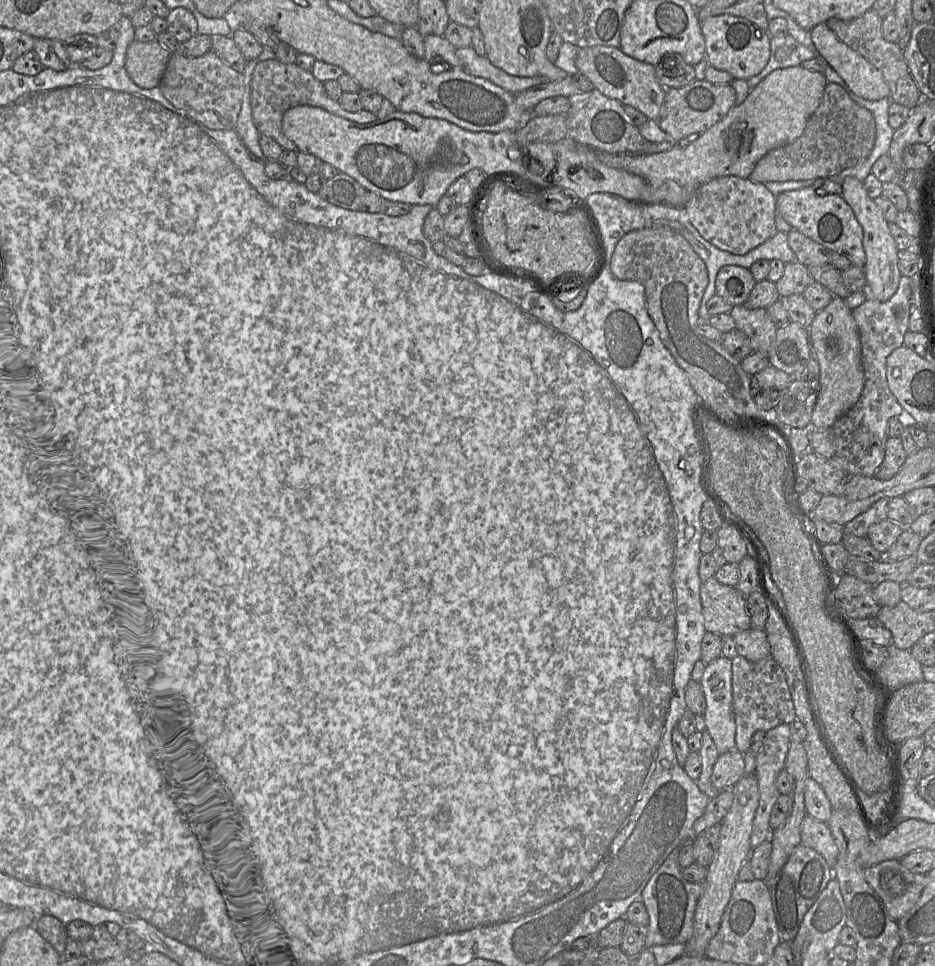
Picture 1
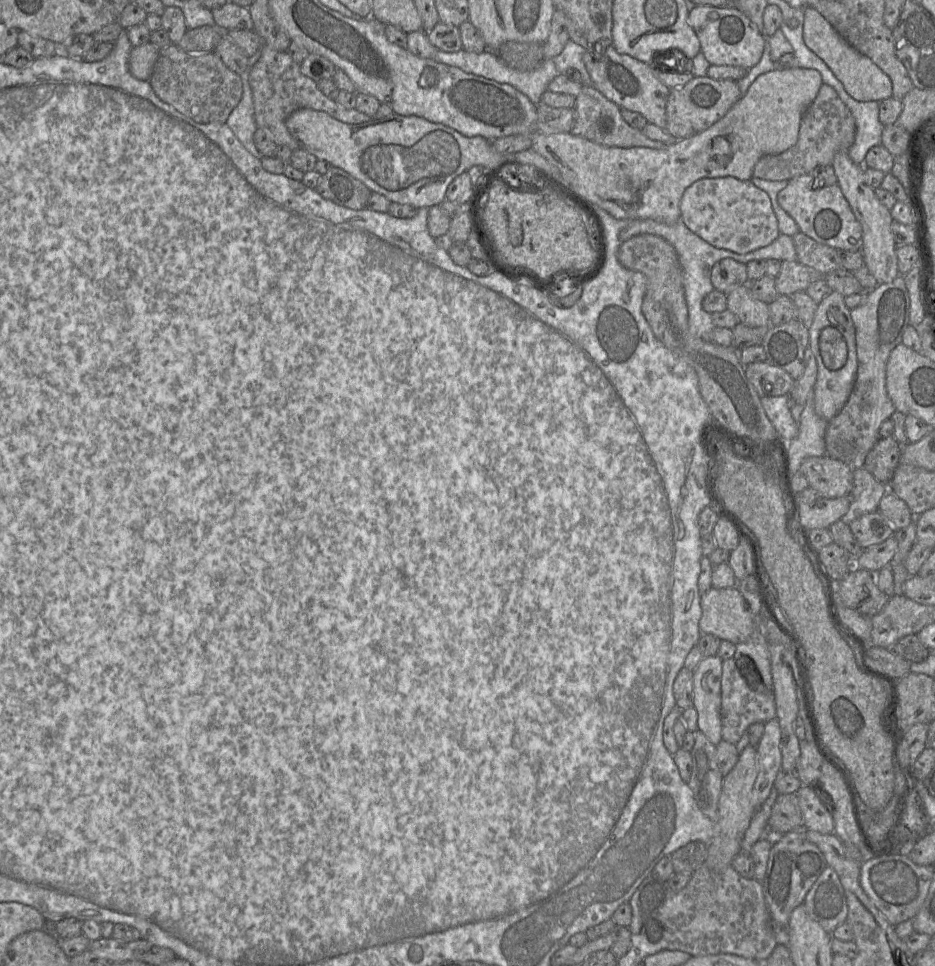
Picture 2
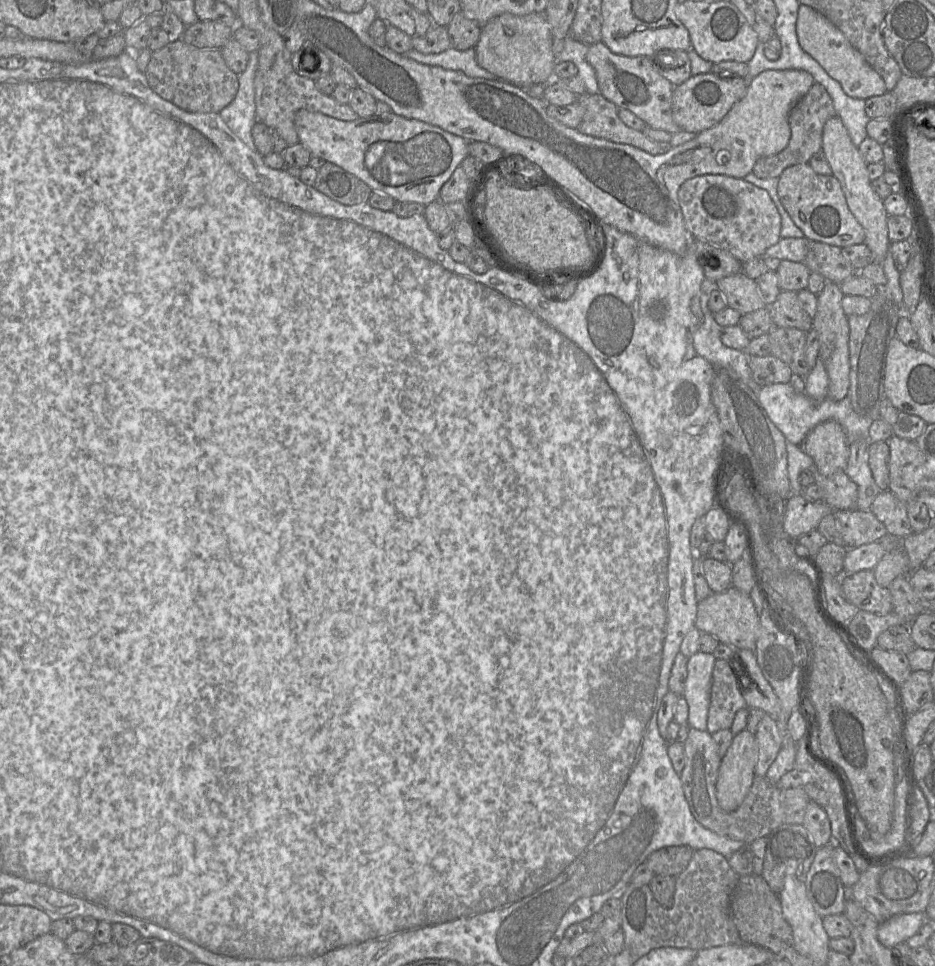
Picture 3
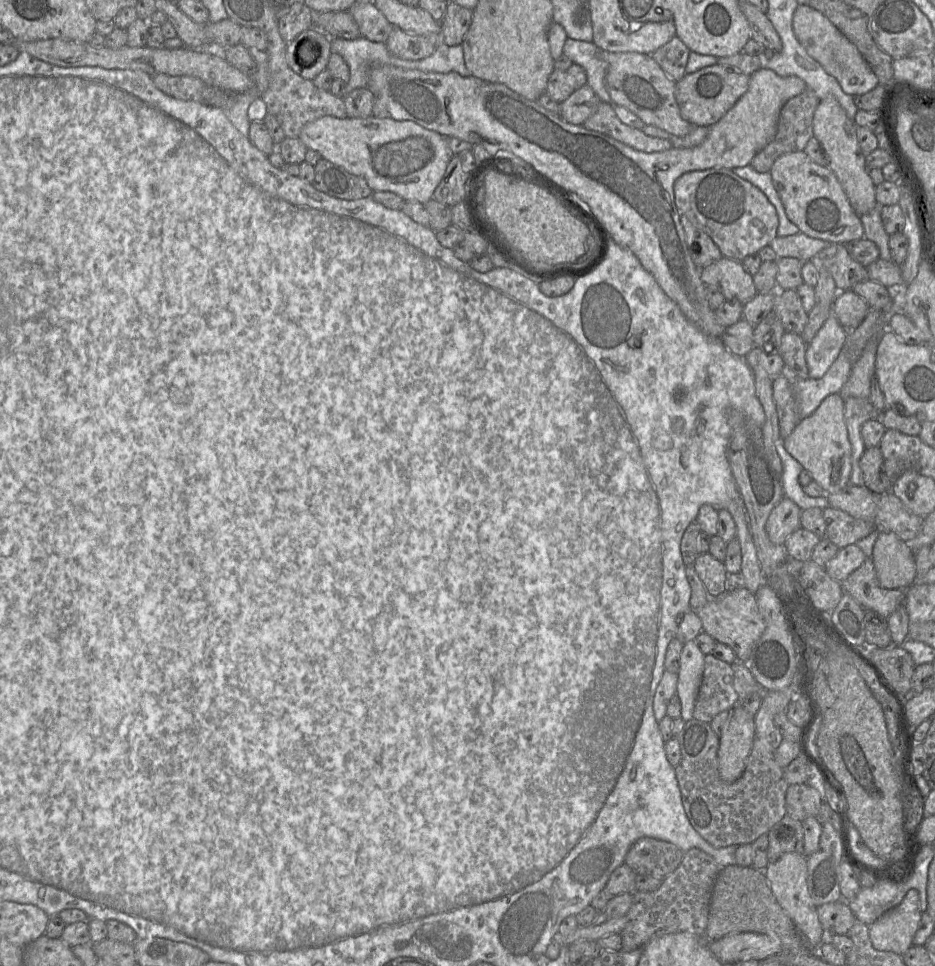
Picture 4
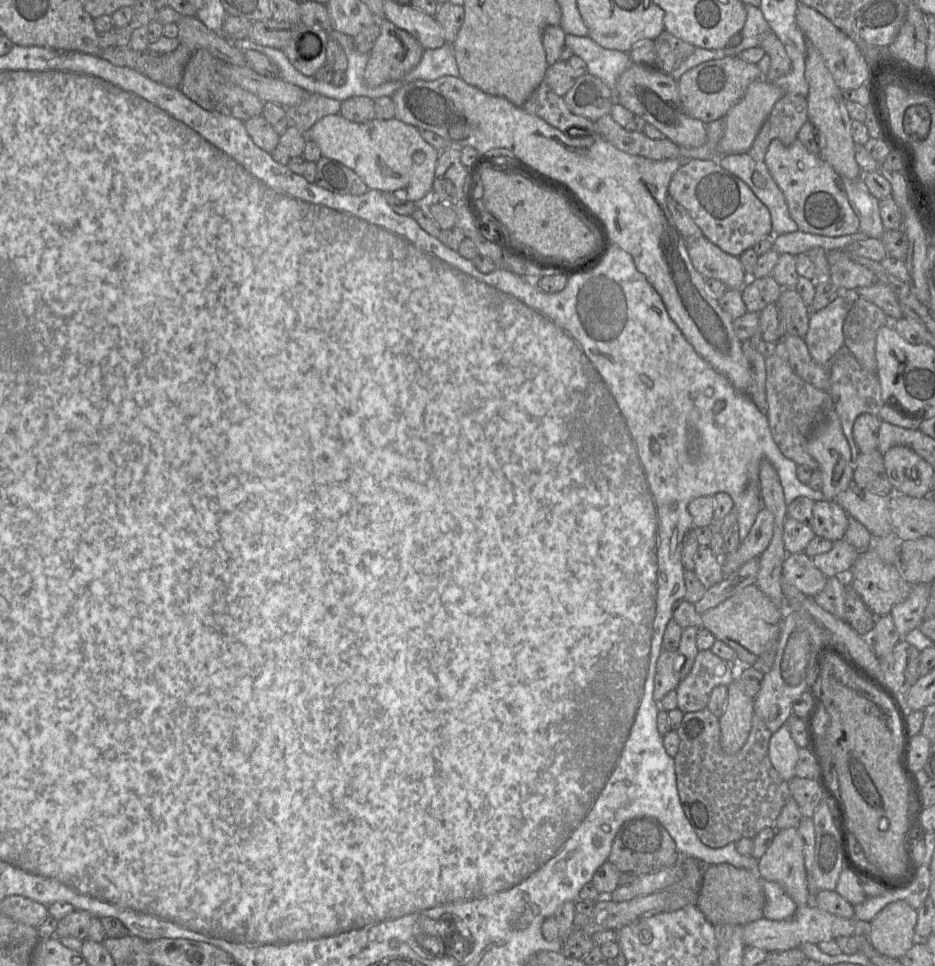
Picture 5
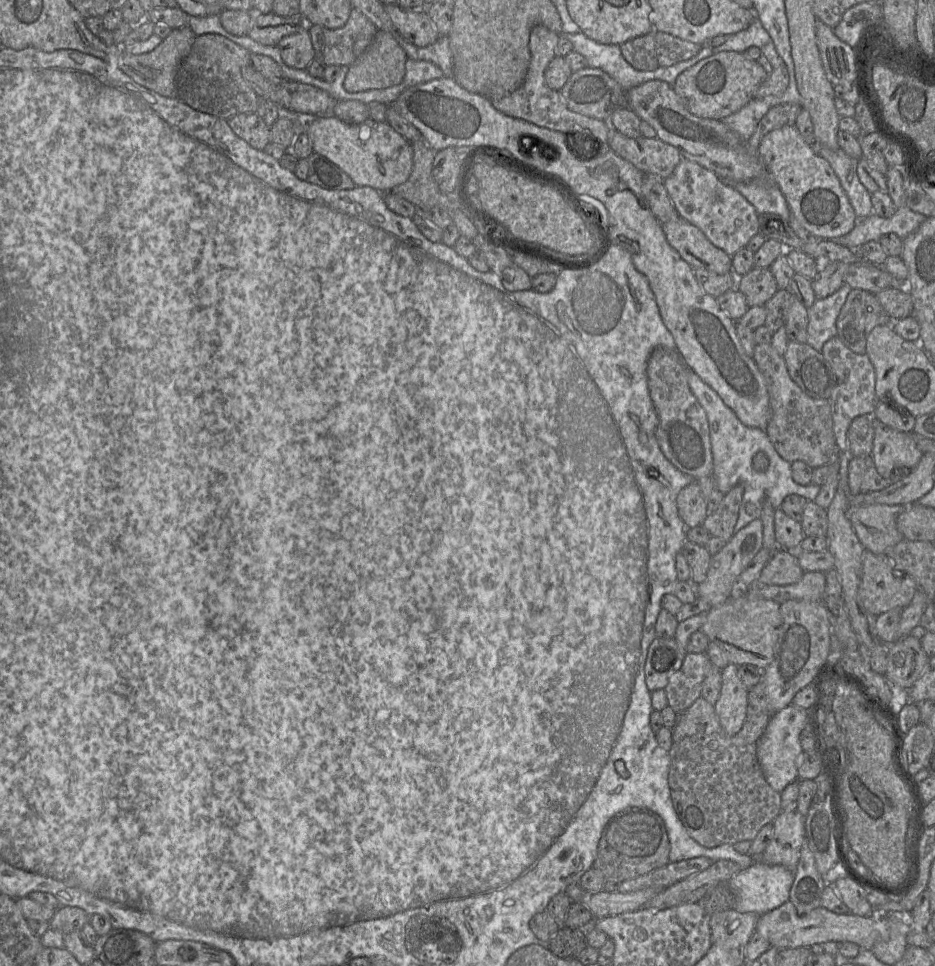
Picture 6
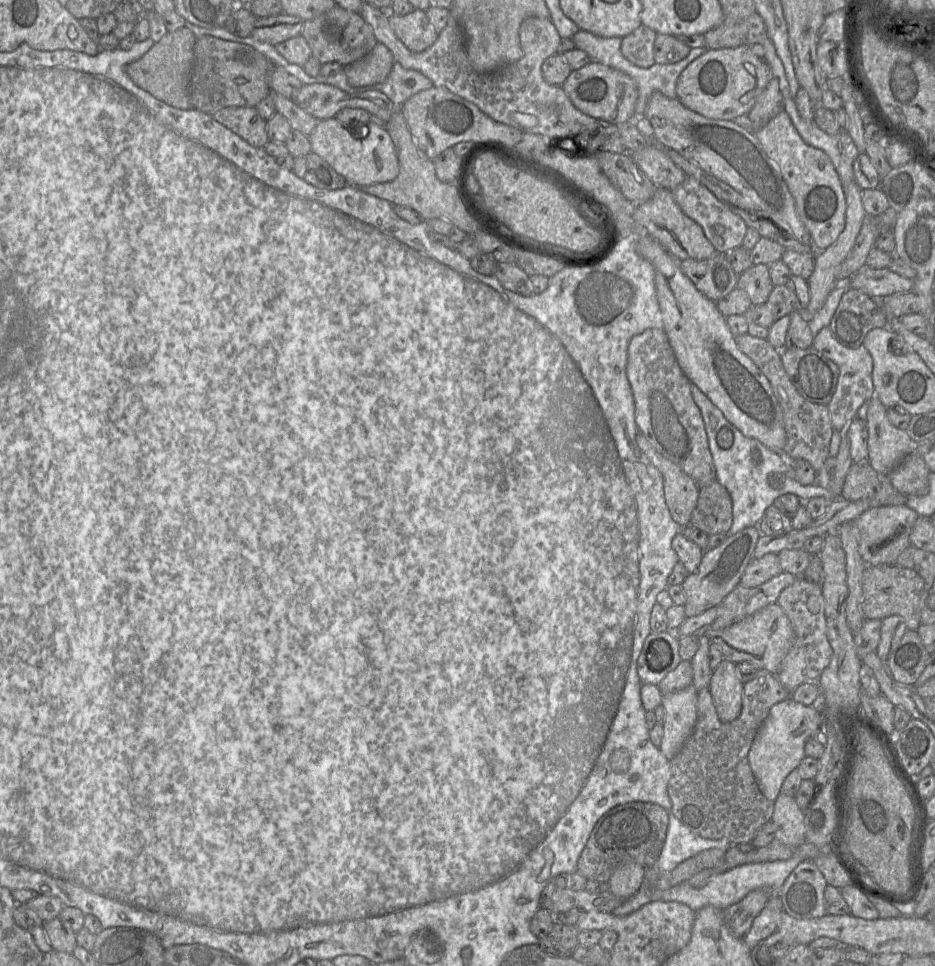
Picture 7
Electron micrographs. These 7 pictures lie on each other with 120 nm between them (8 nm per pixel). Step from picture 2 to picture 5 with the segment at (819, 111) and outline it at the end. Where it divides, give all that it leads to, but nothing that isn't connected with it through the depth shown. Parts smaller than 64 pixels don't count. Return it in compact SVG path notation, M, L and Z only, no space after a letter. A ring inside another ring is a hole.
M785 94L773 106L747 153L756 161L764 161L772 140L778 139L785 145L793 143L806 121L808 121L806 98Z

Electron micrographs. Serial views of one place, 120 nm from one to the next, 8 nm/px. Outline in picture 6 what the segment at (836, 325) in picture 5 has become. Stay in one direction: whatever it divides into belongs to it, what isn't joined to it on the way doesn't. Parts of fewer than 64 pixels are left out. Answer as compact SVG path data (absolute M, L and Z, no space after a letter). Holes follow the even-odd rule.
M844 283L838 291L826 298L816 299L815 303L807 309L806 344L817 351L822 351L823 345L837 336L837 317L851 290L852 288Z

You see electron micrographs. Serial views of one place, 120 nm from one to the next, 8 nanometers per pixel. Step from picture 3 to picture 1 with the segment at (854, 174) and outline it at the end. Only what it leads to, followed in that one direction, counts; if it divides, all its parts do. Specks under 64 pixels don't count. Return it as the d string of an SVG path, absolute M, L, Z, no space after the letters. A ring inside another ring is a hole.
M848 176L843 180L842 196L853 209L863 228L863 247L866 253L864 272L867 281L867 293L871 298L886 302L897 291L902 276L899 270L898 255L900 250L890 233L889 222L875 201L867 194L864 183L855 177Z

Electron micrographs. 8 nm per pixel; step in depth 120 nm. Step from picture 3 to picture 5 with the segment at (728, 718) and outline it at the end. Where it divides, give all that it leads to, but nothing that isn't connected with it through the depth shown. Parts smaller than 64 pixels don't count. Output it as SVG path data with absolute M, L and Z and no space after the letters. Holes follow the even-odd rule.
M710 650L699 651L690 673L676 687L677 705L684 714L707 708L712 690L719 686L728 686L737 676L734 662L728 662L716 656Z

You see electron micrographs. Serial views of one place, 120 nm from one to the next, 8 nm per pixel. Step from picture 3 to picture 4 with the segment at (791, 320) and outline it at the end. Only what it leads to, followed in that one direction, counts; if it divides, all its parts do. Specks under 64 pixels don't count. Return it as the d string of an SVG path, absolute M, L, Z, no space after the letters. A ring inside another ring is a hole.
M796 290L776 291L774 311L779 316L785 331L801 335L808 320Z

